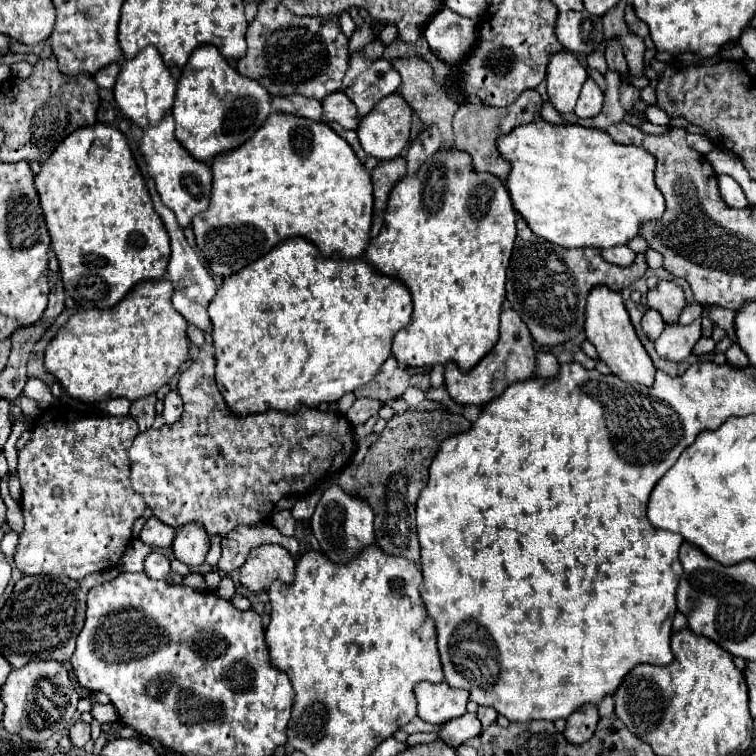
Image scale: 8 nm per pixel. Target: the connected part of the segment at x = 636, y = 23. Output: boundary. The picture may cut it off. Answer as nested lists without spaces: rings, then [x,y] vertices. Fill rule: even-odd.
[[[632,3],[626,5],[626,23],[628,23],[628,29],[630,29],[632,33],[636,33],[638,37],[642,37],[642,39],[648,37],[648,27],[646,27],[644,21],[640,21],[640,19],[636,17]]]

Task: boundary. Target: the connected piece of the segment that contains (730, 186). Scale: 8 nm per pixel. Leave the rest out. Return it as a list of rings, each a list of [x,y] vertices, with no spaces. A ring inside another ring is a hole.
[[[720,175],[718,177],[718,187],[722,193],[722,199],[730,205],[730,207],[746,207],[748,201],[740,189],[740,185],[730,177],[730,175]]]

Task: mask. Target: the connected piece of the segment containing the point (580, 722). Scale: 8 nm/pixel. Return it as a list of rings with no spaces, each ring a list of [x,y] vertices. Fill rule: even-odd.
[[[590,703],[582,705],[566,719],[566,729],[564,729],[566,739],[570,743],[584,743],[594,733],[598,719],[600,715],[598,715],[596,705],[590,705]]]

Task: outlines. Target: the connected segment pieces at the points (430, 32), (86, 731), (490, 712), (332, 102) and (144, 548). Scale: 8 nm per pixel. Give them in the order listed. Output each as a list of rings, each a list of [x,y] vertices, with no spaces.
[[[442,7],[424,27],[424,37],[430,49],[450,65],[462,65],[478,41],[478,27],[474,21]]]
[[[78,721],[76,725],[72,725],[72,727],[70,727],[68,737],[70,737],[70,741],[72,741],[72,745],[74,745],[74,747],[84,749],[84,745],[90,741],[90,725],[88,725],[88,723]]]
[[[478,707],[476,717],[480,719],[482,727],[488,727],[490,723],[494,723],[494,721],[496,721],[496,709],[494,709],[494,707]]]
[[[342,91],[330,93],[326,99],[322,99],[322,119],[326,123],[336,121],[344,129],[354,129],[356,127],[354,105],[350,103],[350,99]]]
[[[134,539],[122,557],[124,571],[142,571],[142,563],[150,551],[152,549],[146,543],[140,543],[140,539]]]

